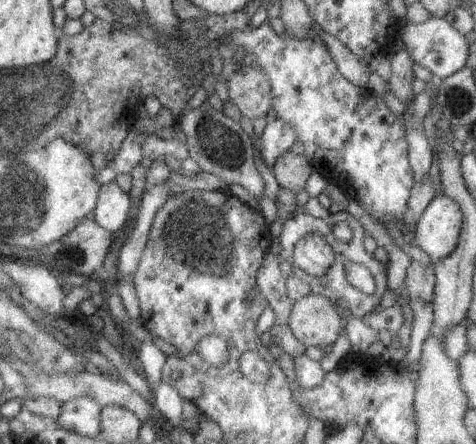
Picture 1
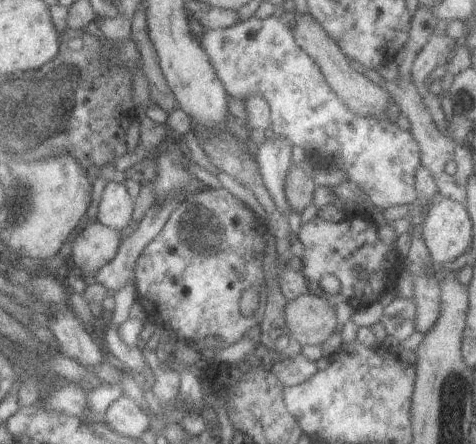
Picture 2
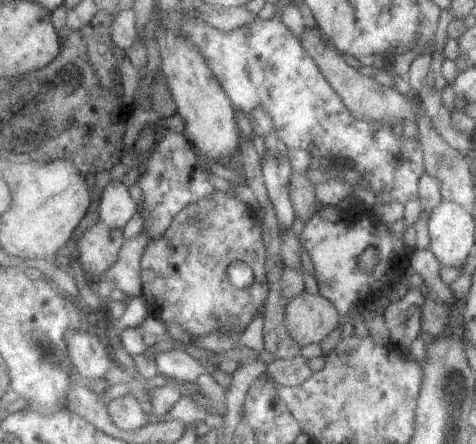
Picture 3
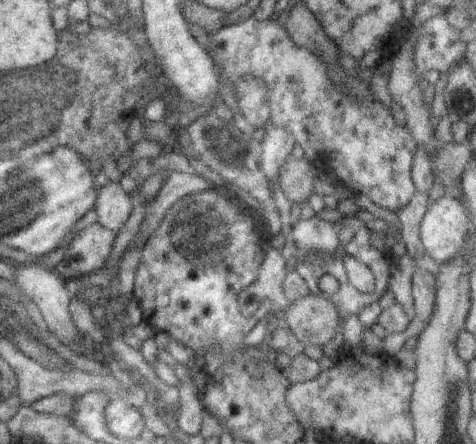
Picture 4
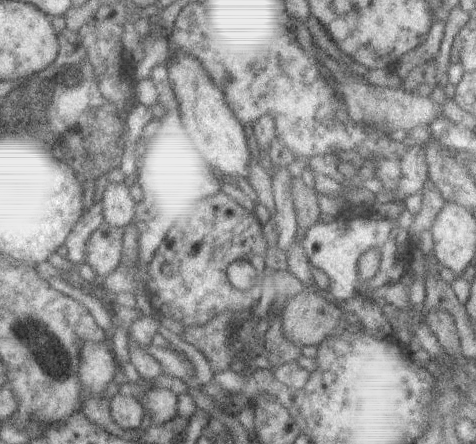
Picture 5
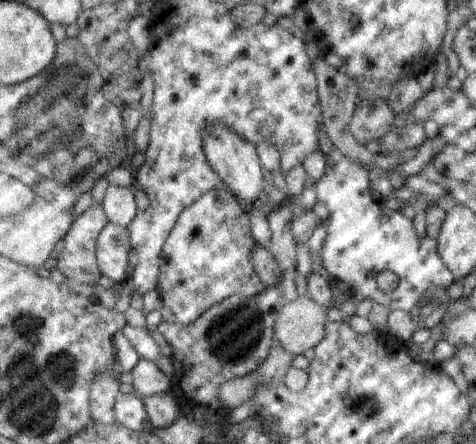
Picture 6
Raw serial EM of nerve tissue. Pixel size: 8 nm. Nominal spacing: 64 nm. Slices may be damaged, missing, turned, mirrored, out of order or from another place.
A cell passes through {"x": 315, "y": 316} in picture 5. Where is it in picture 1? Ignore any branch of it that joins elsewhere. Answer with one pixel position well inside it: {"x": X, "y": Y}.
{"x": 316, "y": 323}

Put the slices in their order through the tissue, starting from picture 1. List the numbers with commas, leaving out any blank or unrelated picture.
1, 4, 2, 3, 5, 6

